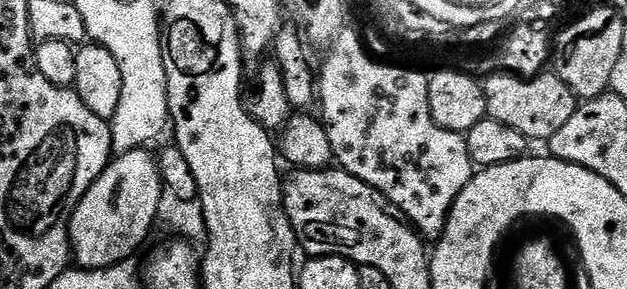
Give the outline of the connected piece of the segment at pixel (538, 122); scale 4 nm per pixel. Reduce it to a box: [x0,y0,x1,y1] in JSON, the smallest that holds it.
[484,71,579,142]

